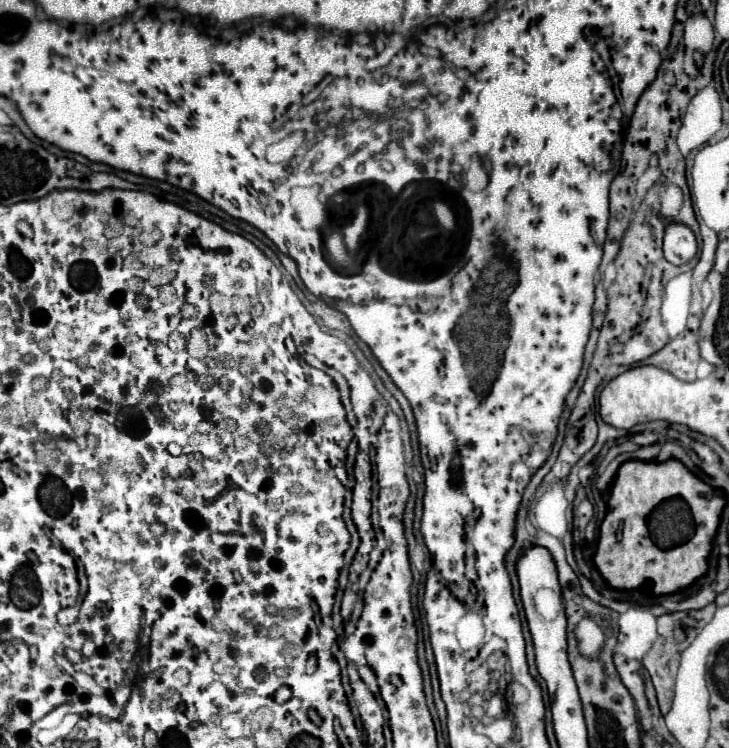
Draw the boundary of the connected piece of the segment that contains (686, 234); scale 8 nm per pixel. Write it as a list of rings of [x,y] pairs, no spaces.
[[[668,224],[664,236],[664,256],[672,264],[686,264],[694,258],[698,250],[694,232],[684,224]]]

